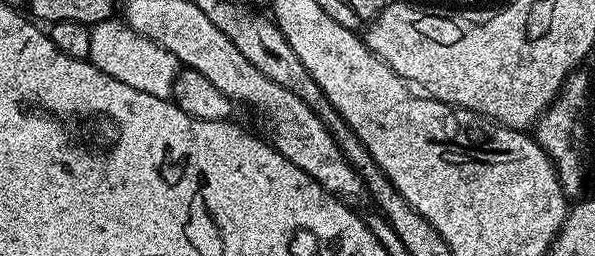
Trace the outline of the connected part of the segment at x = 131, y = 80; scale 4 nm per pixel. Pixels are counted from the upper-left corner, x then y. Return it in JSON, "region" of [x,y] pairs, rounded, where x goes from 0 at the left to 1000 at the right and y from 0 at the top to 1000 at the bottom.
{"region":[[[203,74],[155,102],[150,133],[153,199],[146,234],[166,262],[166,277],[200,309],[200,324],[213,324],[213,340],[227,340],[227,355],[247,355],[247,371],[289,383],[291,328],[301,281],[301,242],[292,207],[234,137],[234,121],[227,121]]]}

